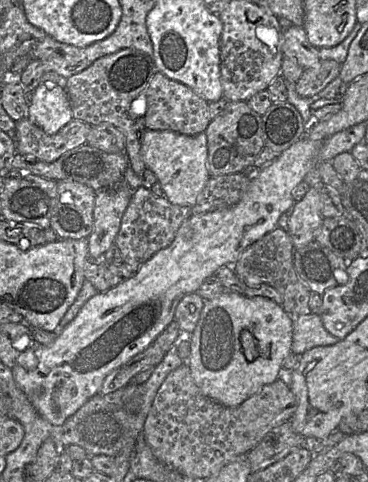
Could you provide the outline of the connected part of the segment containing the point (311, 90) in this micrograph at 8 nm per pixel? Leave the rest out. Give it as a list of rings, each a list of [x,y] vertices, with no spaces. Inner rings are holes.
[[[320,60],[311,68],[305,69],[296,82],[296,92],[301,97],[312,98],[320,93],[333,79],[339,76],[342,64],[335,60]]]

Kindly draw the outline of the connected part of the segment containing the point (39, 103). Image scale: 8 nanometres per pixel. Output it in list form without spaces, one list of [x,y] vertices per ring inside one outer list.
[[[40,83],[29,96],[27,117],[46,134],[56,134],[73,119],[65,88]]]

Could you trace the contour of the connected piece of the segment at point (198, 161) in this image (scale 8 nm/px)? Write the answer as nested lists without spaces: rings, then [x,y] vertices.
[[[146,129],[142,137],[142,159],[157,176],[164,196],[173,204],[191,208],[204,189],[210,174],[207,168],[207,136],[204,132],[185,135],[168,130]]]

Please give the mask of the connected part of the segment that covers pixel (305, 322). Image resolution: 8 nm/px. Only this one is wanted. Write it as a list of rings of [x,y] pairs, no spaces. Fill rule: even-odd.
[[[308,313],[293,319],[292,353],[302,355],[317,346],[330,346],[340,341],[324,327],[319,314]]]

